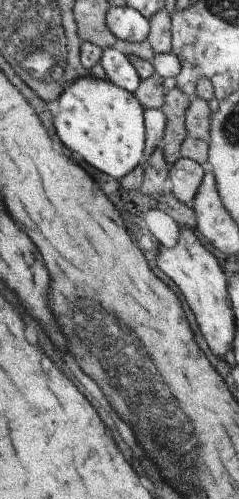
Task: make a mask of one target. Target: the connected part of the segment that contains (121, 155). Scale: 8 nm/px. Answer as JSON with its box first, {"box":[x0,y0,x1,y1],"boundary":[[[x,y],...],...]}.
{"box":[56,76,147,179],"boundary":[[[84,76],[72,82],[56,103],[56,131],[64,145],[80,153],[90,165],[120,179],[142,165],[147,153],[145,111],[135,93],[110,80]]]}

